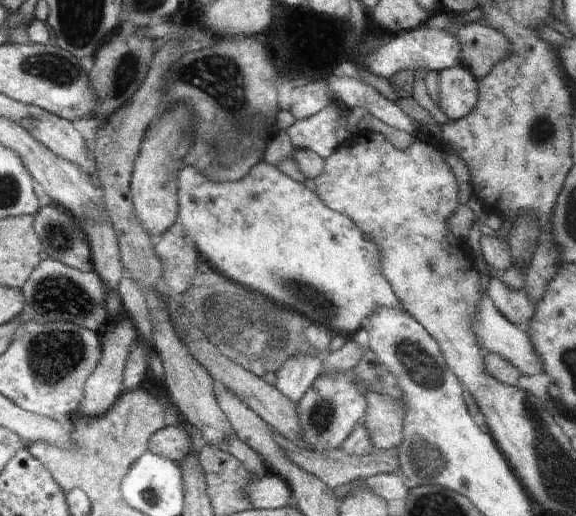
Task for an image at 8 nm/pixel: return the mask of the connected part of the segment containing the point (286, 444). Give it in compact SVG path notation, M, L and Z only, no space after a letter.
M273 432L273 441L283 449L285 457L295 463L299 469L307 473L311 473L313 477L317 477L319 481L323 481L327 487L331 489L337 489L338 487L343 487L354 480L373 477L379 474L399 474L399 463L397 463L397 453L393 455L375 455L375 453L367 453L367 455L355 456L345 453L342 448L331 449L331 450L318 450L303 449L302 447L297 447L295 443L291 443L290 439L285 439L283 435Z

